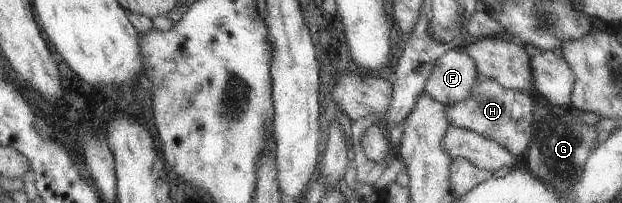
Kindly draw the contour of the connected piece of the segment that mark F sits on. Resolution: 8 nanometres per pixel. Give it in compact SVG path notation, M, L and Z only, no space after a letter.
M454 48L436 60L424 93L444 106L463 102L472 95L478 75L474 60Z

